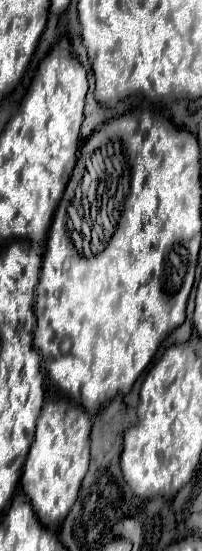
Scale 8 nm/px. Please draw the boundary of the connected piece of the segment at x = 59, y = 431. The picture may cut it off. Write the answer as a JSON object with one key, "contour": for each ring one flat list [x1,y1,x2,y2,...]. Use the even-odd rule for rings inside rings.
{"contour":[[49,400,37,420,35,442,25,460,21,484,29,496,33,510,37,510,41,524,59,528,77,500,83,476,89,468,89,432,91,416,65,400]]}

